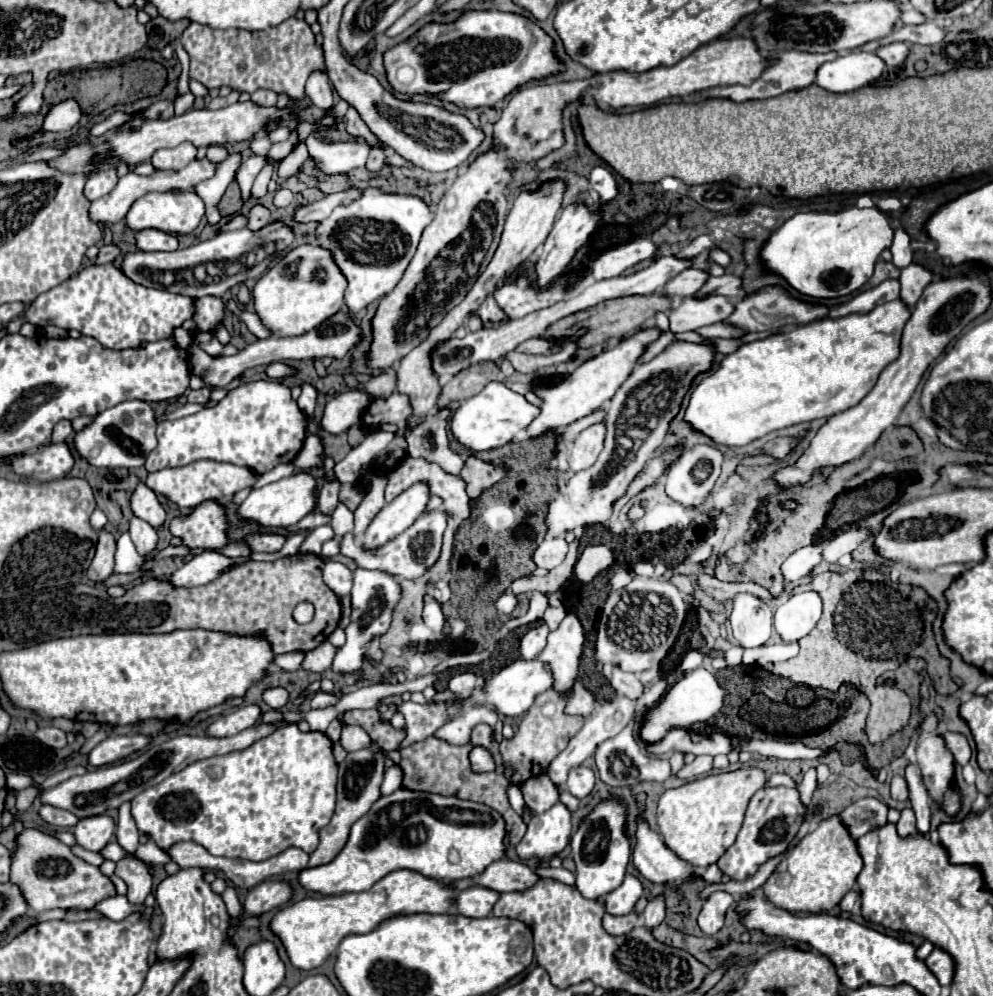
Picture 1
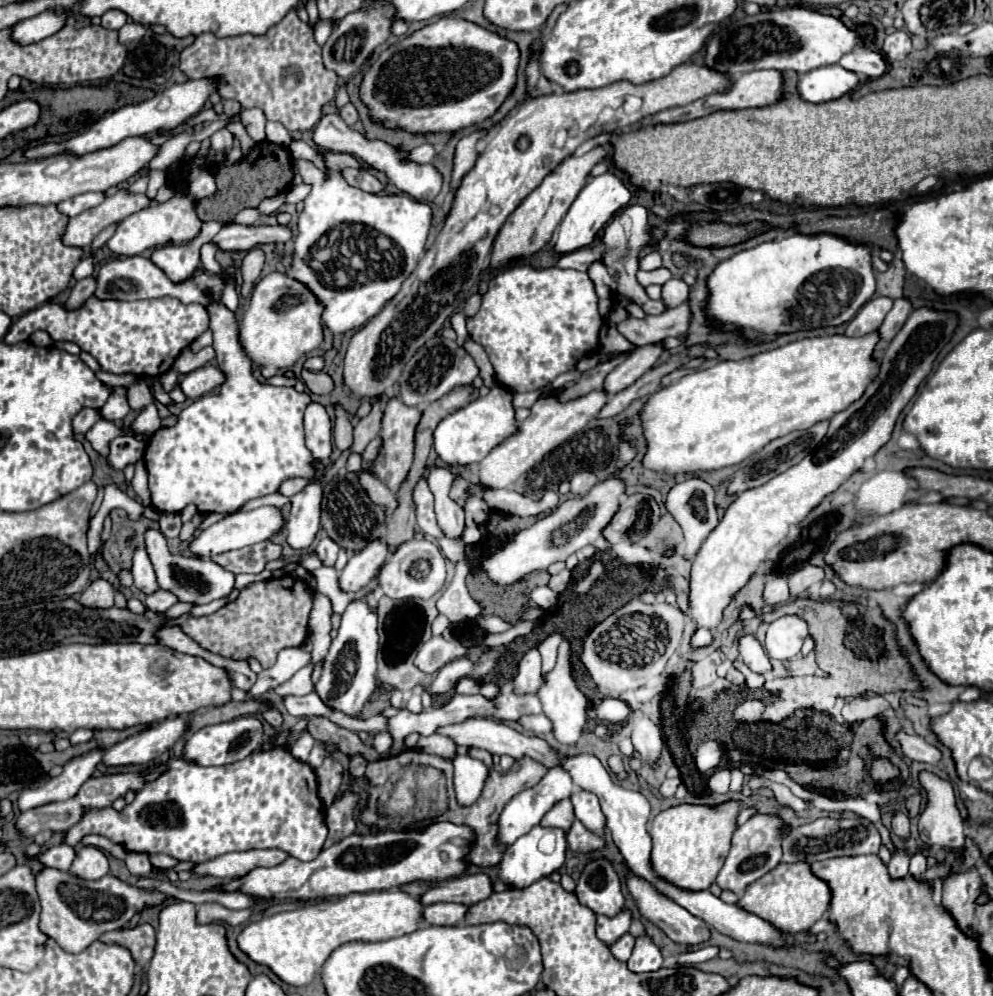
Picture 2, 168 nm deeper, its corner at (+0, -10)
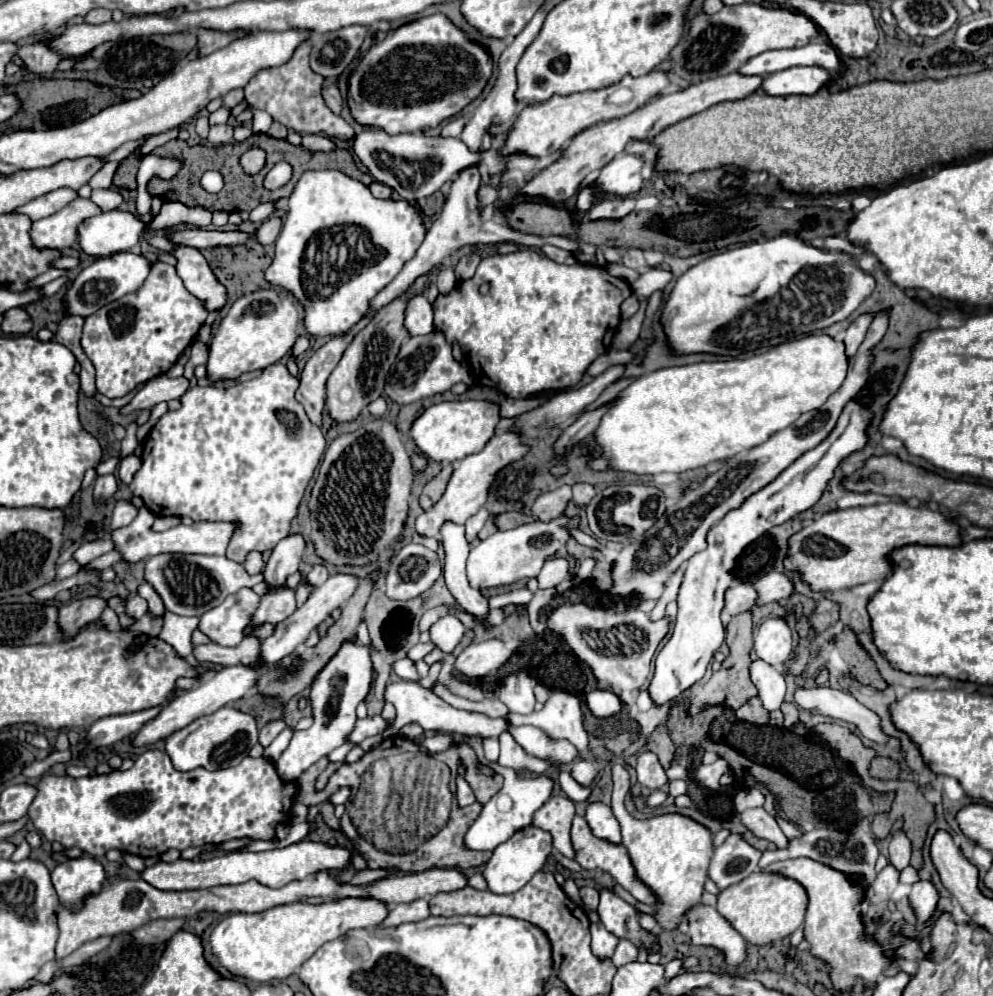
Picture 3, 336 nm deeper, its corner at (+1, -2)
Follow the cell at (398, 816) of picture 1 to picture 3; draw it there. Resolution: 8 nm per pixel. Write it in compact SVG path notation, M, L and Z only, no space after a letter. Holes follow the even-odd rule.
M301 840L287 848L275 848L267 852L229 852L219 854L209 860L177 860L171 864L159 862L151 868L141 872L141 878L147 880L151 886L159 890L199 890L211 886L229 886L229 884L243 884L249 880L261 882L265 886L285 886L293 880L301 880L313 876L321 870L345 870L353 860L353 852L345 846L331 846L325 842Z

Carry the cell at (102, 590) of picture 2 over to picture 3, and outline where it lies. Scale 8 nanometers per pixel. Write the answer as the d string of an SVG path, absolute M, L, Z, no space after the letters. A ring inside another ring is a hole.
M87 596L87 598L79 598L67 604L61 604L59 606L59 626L61 626L63 638L75 636L89 622L99 620L105 608L107 608L107 600L101 596Z

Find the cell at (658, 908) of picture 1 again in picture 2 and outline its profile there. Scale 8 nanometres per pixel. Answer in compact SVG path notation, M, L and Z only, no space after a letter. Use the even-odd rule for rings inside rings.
M642 936L636 940L634 952L626 964L628 964L628 970L634 974L656 972L662 968L662 954L660 954L658 946L652 944L652 940L648 936Z

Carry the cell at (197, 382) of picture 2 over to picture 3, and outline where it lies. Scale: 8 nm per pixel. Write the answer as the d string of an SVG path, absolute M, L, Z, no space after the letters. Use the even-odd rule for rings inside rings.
M157 376L157 378L149 380L145 384L145 388L141 392L137 392L137 396L125 408L121 408L121 412L129 414L129 412L153 408L159 402L169 402L169 400L181 398L187 390L189 390L189 380L185 376L175 378L175 380L171 380L167 376Z

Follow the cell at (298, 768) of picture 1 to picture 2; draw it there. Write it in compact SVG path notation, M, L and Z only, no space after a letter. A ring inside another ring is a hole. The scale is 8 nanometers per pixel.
M276 746L268 752L250 754L250 758L234 762L234 766L218 768L190 766L182 758L170 758L154 762L142 776L162 766L164 770L158 778L146 782L122 812L116 812L112 806L86 810L80 822L64 832L64 844L74 848L84 836L98 834L114 844L122 844L126 852L162 852L196 864L228 852L254 848L280 848L302 860L320 854L328 828L318 798L316 774L286 748Z

